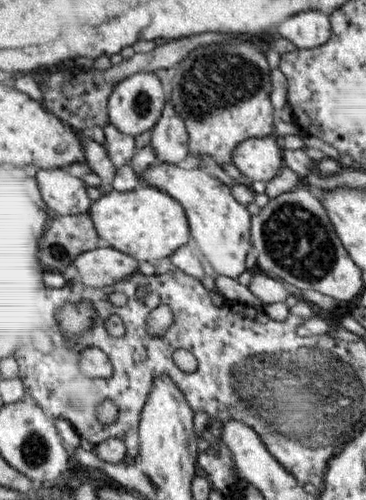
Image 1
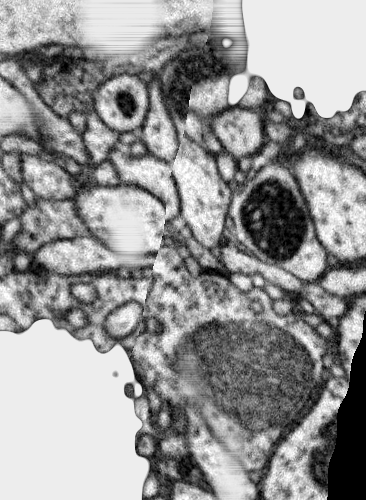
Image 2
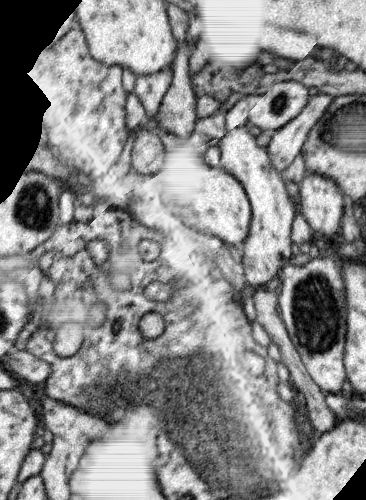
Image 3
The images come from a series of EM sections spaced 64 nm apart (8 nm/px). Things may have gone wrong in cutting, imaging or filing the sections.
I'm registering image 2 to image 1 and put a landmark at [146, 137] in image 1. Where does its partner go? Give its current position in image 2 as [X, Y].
[131, 135]

